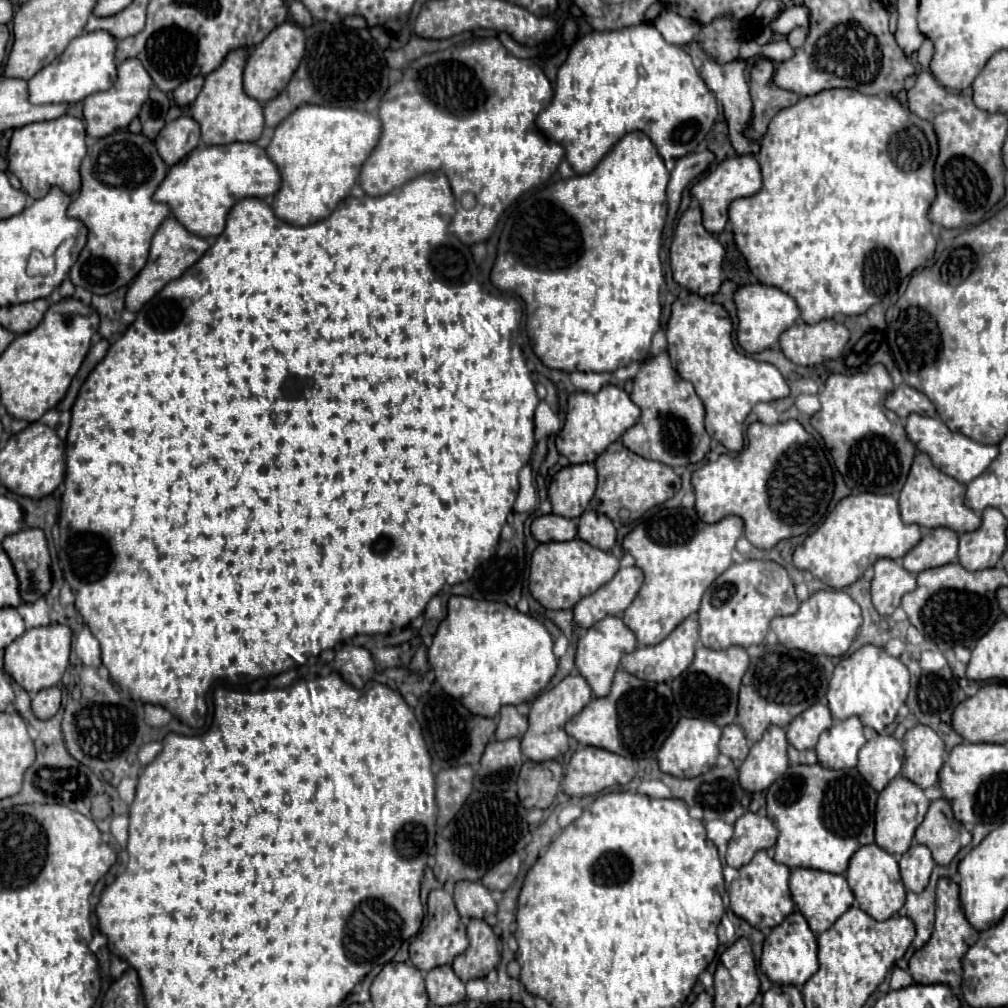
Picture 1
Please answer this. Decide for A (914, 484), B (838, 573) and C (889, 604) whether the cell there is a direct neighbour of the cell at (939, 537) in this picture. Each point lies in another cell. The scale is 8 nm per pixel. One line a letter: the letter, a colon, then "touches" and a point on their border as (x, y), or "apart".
A: touches (944, 526)
B: touches (913, 547)
C: touches (906, 568)

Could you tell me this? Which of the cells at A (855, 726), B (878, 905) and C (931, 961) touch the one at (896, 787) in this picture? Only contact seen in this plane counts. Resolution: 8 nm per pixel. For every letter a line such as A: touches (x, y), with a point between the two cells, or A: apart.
A: apart
B: touches (886, 850)
C: apart

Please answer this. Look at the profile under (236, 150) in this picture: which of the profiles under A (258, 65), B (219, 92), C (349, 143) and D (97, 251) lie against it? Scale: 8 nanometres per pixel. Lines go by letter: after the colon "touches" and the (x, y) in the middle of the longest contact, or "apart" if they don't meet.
A: apart
B: touches (230, 142)
C: touches (275, 166)
D: touches (155, 191)

